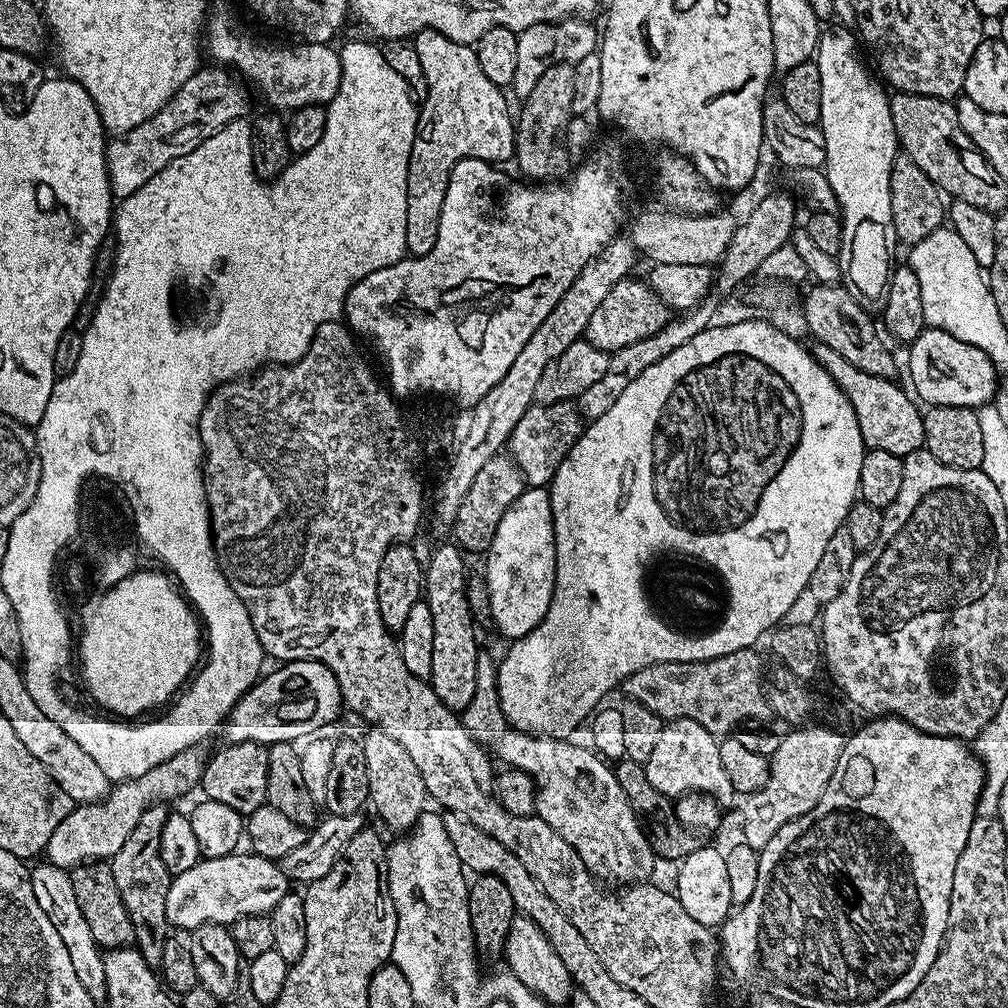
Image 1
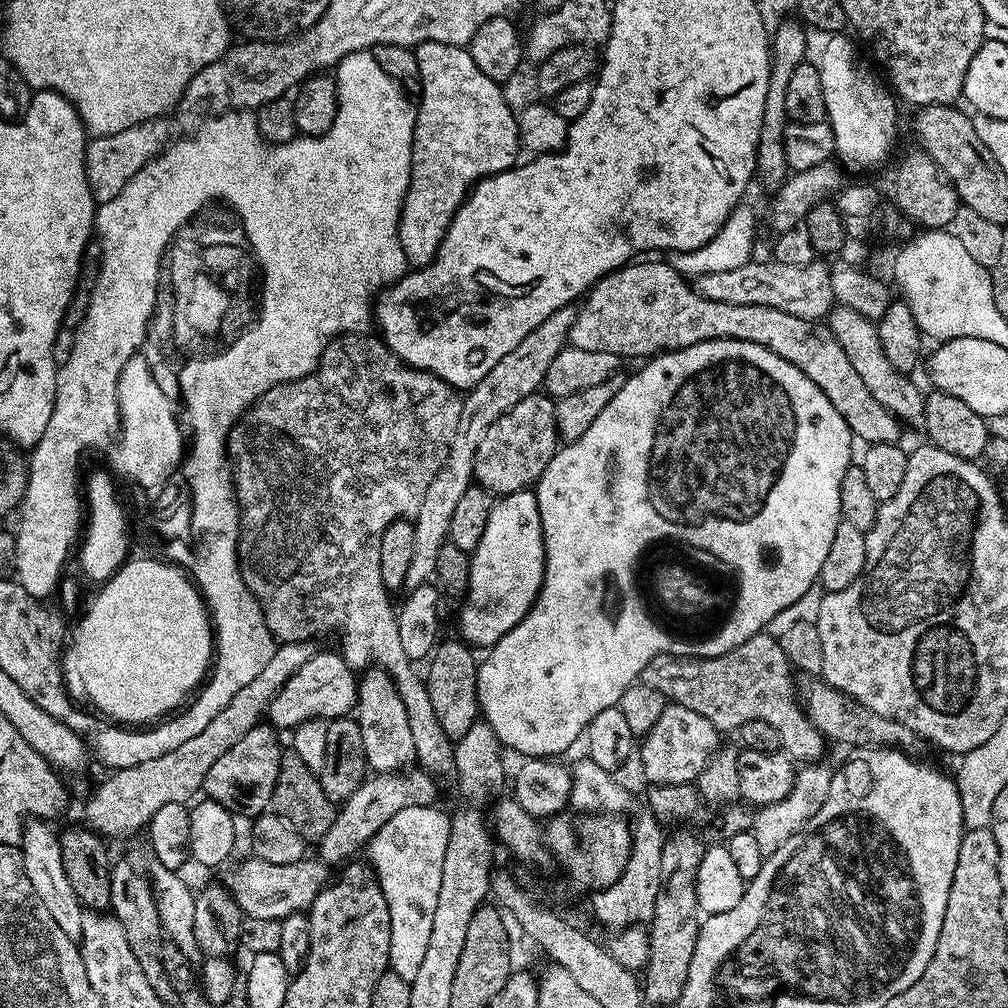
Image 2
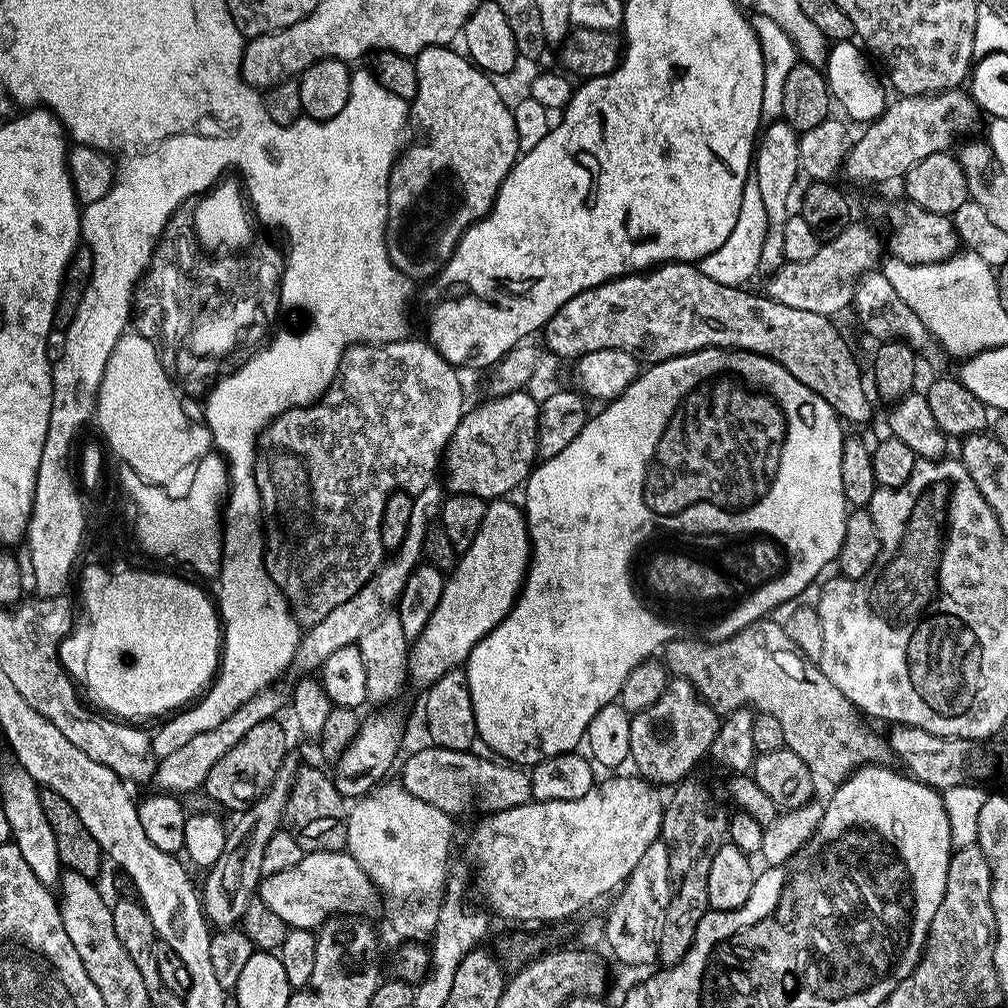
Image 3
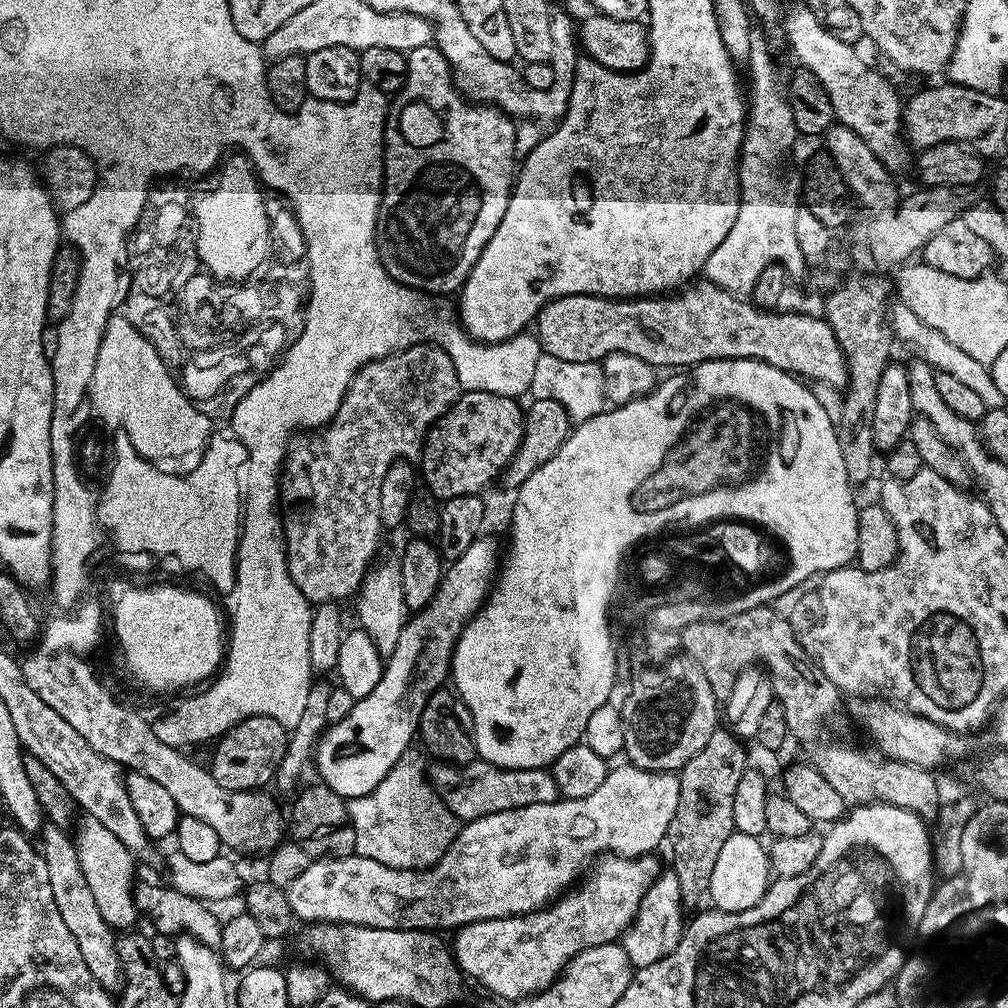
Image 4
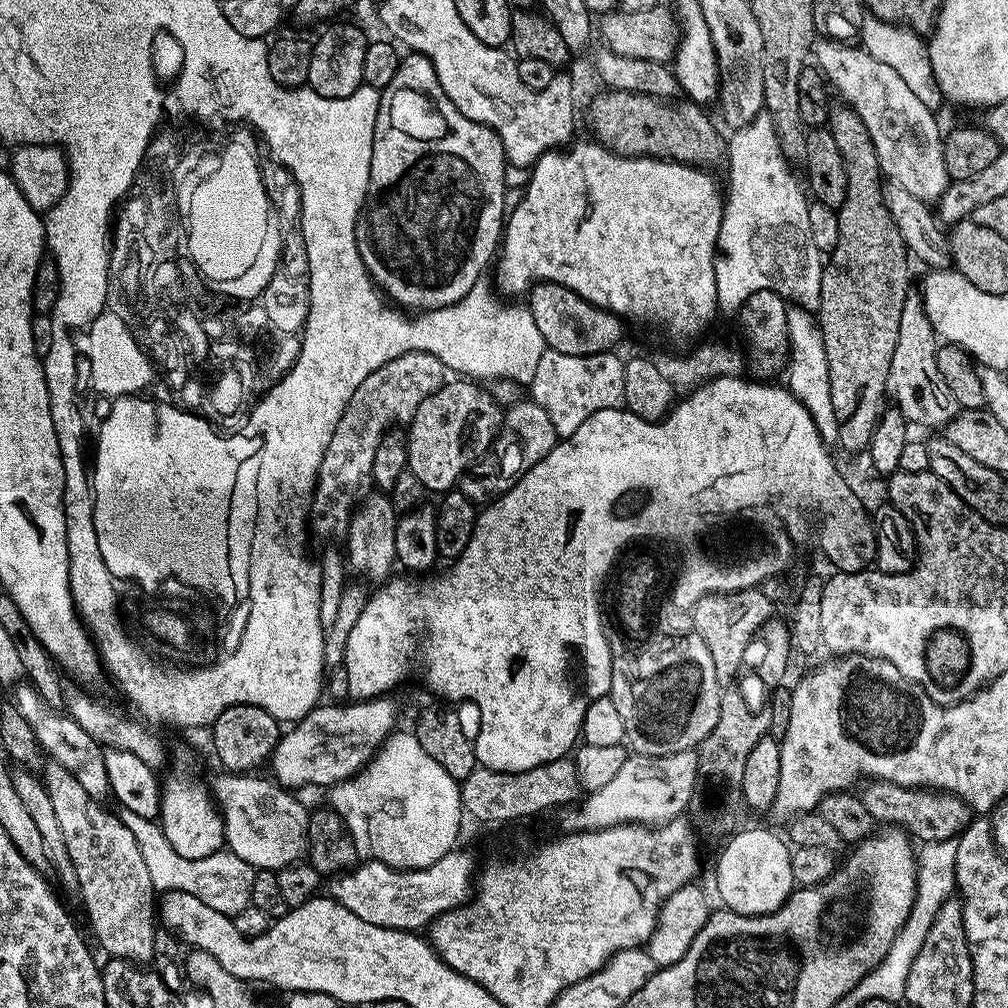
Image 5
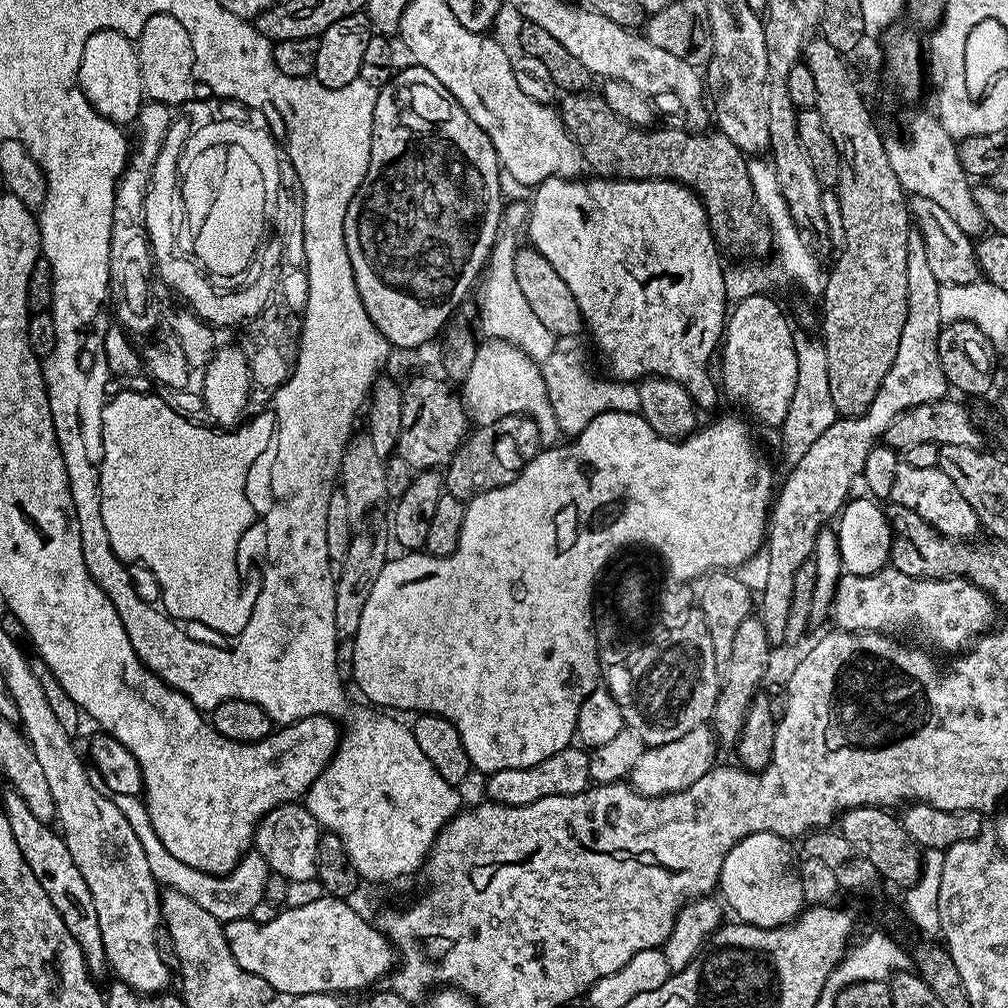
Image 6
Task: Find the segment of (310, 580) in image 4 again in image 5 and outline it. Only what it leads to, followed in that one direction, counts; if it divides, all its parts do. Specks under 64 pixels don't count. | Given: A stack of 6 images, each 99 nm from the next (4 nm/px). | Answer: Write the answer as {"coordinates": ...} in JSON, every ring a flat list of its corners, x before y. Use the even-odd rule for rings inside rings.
{"coordinates":[[404,352,398,358,388,360,386,366,373,368,371,374,364,377,362,386,356,387,354,398,348,400,346,410,341,412,339,422,333,427,334,438,330,438,326,458,322,458,318,480,328,480,328,484,332,484,332,480,336,480,336,484,344,480,344,484,348,484,348,492,356,496,361,491,360,483,371,477,374,454,378,454,378,442,382,442,395,429,392,428,395,424,411,424,418,406,422,406,422,402,426,402,426,398,430,398,430,394,437,392,444,383,444,361,439,360,435,352]]}

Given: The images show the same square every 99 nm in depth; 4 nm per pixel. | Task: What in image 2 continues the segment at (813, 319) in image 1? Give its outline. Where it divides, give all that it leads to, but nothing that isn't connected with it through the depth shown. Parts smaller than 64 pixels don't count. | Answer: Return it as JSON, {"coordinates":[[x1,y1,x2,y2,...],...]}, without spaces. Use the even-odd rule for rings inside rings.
{"coordinates":[[843,306,833,307,826,317,826,323,838,338,842,350,846,350,846,358,850,358,850,366,854,366,858,378,866,382,866,390,870,390,870,394,874,394,874,398,878,398,878,402,882,402,882,406,886,406,886,410,905,425,923,425,925,393,920,392,911,375,894,370,890,358,886,358,886,350,882,350,876,324,858,314,858,310,850,310]]}

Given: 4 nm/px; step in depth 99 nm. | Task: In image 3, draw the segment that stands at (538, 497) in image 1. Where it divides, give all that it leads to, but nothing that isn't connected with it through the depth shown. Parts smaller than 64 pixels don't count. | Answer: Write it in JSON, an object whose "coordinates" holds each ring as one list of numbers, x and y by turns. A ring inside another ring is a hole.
{"coordinates":[[501,498,491,501,486,510,486,518,482,518,482,526,470,550,466,550,457,559,455,567,445,579,442,598,438,598,438,606,426,622,426,632,418,634,416,640,411,641,408,653,408,674,411,683,427,685,433,680,442,678,450,670,461,667,468,656,510,614,520,596,520,589,524,586,524,577,528,574,528,562,532,558,532,539,528,537,528,518,519,503,511,504,511,499]]}

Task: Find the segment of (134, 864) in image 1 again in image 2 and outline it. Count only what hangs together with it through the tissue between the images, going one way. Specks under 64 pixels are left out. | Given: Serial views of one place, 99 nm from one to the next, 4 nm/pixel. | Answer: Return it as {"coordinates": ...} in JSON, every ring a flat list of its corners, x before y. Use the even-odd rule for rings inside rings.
{"coordinates":[[116,860,111,865,109,874,110,880,110,912,116,917,116,921,122,926,126,933,126,942,130,942,130,951,134,958,138,958,138,966,146,974,146,982,154,986,158,998,166,1006,172,1006,182,1000,181,993,166,978,162,970,162,946,165,942,164,927,158,918,158,906,156,905,156,895,152,892,152,881,148,879,143,871,140,872,128,860]]}

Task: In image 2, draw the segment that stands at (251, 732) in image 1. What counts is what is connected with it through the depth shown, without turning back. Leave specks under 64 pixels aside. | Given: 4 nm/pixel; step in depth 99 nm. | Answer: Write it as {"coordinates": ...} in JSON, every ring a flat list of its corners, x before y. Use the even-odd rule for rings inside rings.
{"coordinates":[[317,652,300,667,276,692,266,713,267,719,278,730,292,730,311,718,347,717,359,699,359,681,341,653]]}

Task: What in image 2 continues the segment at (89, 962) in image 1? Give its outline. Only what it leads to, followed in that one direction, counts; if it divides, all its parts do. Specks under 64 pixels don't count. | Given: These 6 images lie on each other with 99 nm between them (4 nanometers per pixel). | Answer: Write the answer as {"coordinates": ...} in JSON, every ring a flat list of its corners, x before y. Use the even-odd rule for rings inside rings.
{"coordinates":[[32,818,24,825,24,838,22,841,22,855,24,857,24,876,34,886,34,894,50,910,50,918,58,922,58,930,66,934,71,940,79,941,82,934,82,918,86,911,74,894,70,881,66,878,65,867,62,866,62,850,57,829,52,829,49,821]]}

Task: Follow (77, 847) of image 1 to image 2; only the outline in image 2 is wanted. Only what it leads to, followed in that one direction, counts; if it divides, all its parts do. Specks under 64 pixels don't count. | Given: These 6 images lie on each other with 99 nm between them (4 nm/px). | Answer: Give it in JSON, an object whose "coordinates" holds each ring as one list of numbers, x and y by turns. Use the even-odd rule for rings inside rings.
{"coordinates":[[312,642,281,643,280,649,277,652,275,649,264,660,266,666,260,671,258,678,237,688,228,703,221,706,217,716,208,723,206,730,202,730,195,738,182,742,177,748,170,750,170,754,162,754,162,758,140,760,138,766,115,769,109,775,112,777,102,781,97,786,96,793,89,798,88,805,84,808,83,823,104,838,128,836,148,825,150,818,158,814,161,806,166,806,169,802,188,804,203,789,210,766,214,766,214,762,218,762,218,758,222,758,222,754,226,754,230,746,237,744,248,731,254,730,254,726,265,719,276,692,318,652,314,645]]}

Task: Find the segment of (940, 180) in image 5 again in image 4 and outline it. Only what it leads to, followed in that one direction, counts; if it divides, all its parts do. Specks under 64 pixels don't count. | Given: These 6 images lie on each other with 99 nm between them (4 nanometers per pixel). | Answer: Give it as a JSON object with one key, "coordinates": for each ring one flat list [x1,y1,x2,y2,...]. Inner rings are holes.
{"coordinates":[[807,6,791,8,787,9,786,15,783,17,782,29,784,28,784,36,788,39,793,54,796,55,795,63,799,67,810,70,810,74,814,74,814,78,818,78,818,82,822,82,822,86,826,86,826,94,830,94,830,106,834,106,836,120,843,127,854,130,854,134,858,134,858,138,862,138,862,142,866,142,866,146,870,146,870,150,888,167,889,172,899,174,907,166,908,152,910,153,904,134,902,96,900,100,895,86,882,73,867,68,856,57,857,49,851,44,844,44,842,38,838,38,830,30,826,30,826,26,822,26,818,22,818,18,814,18,814,14]]}

